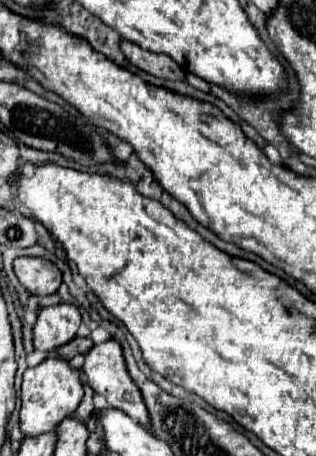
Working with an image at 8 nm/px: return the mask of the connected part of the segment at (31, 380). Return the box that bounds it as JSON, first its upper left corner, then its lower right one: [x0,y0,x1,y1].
[20,358,84,438]

